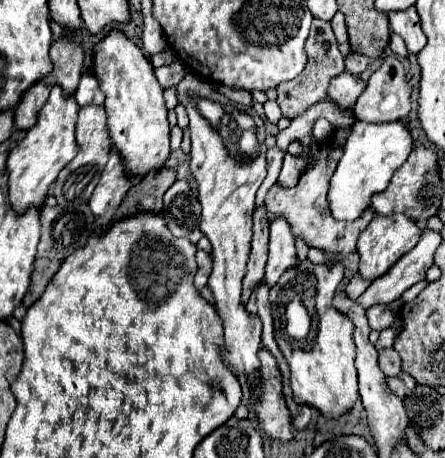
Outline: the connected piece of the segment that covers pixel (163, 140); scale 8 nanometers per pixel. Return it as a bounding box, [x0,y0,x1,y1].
[95,30,171,178]

